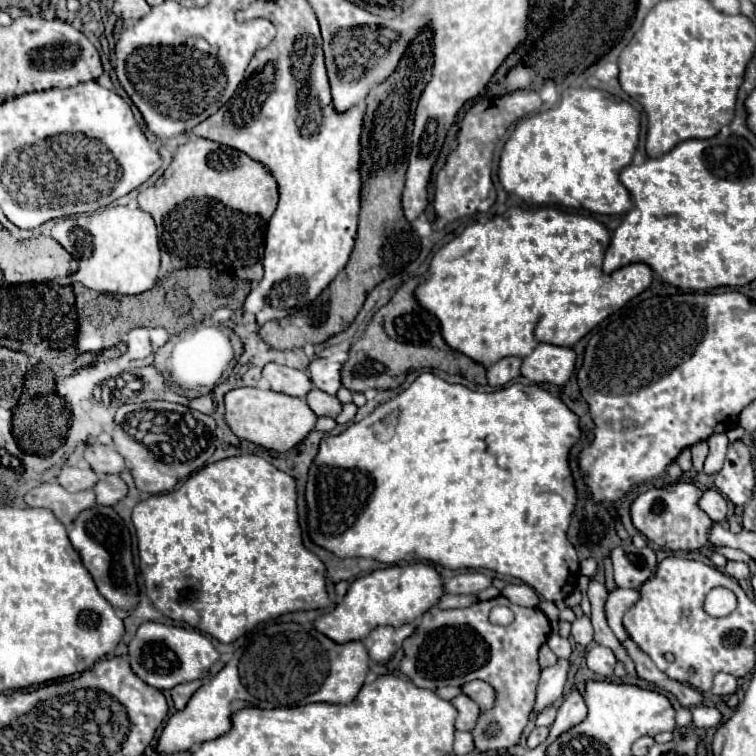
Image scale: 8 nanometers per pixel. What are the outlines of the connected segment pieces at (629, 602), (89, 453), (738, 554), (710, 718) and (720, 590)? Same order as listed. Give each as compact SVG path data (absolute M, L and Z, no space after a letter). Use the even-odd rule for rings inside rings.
M616 589L608 595L606 601L606 619L614 635L624 641L624 625L622 625L622 615L638 601L638 589Z
M88 445L84 459L88 465L98 473L98 475L108 475L108 473L122 473L126 469L126 461L122 455L116 453L116 449L108 445Z
M720 547L718 553L722 553L726 559L730 561L744 561L744 563L752 563L752 557L746 555L744 551L738 551L738 549L730 549L730 547Z
M698 705L692 707L692 723L695 727L718 727L722 723L722 713L716 707L708 707L708 705Z
M716 587L708 593L706 601L704 601L704 609L712 615L712 617L724 617L728 613L732 613L736 607L736 597L732 591L724 589L724 587Z

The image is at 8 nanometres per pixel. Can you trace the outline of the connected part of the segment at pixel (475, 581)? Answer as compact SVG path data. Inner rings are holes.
M468 571L468 573L460 573L460 575L454 575L452 579L448 579L444 583L444 589L448 593L456 593L456 595L470 595L470 593L476 595L490 585L492 585L492 579L488 575L478 573L478 571Z

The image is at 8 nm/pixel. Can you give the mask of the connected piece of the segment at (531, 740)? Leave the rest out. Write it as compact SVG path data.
M534 727L532 733L528 735L528 747L530 747L530 749L538 747L546 737L548 737L548 729L546 729L546 727Z

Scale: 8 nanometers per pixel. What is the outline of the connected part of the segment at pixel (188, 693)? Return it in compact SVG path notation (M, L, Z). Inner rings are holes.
M190 681L190 683L182 683L182 685L174 687L174 689L170 691L172 701L174 701L174 707L176 707L178 711L184 709L186 703L188 703L188 699L196 693L196 689L198 689L200 685L202 685L202 681Z

